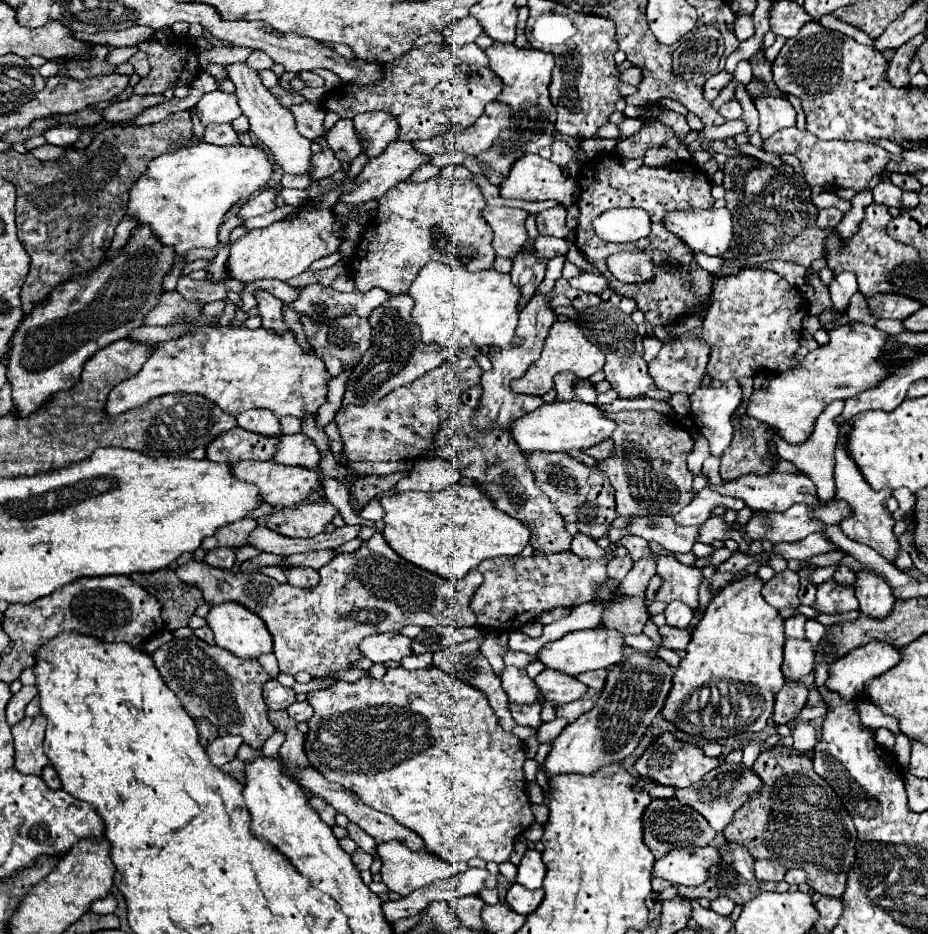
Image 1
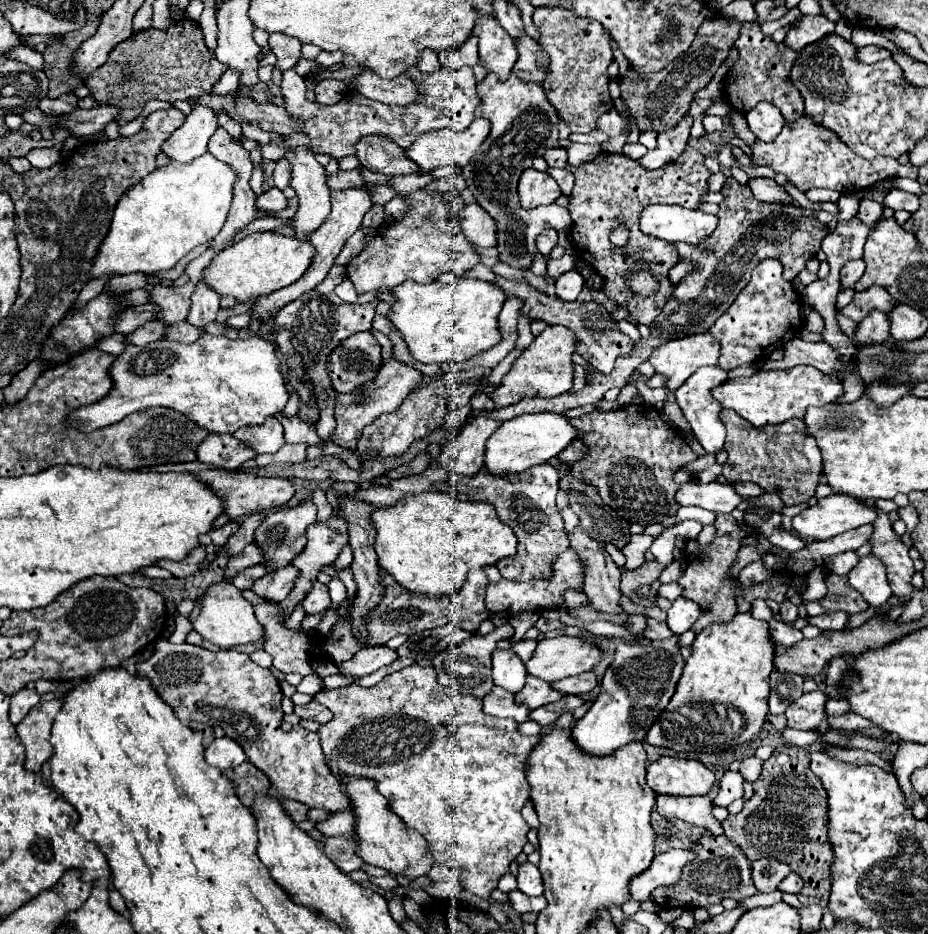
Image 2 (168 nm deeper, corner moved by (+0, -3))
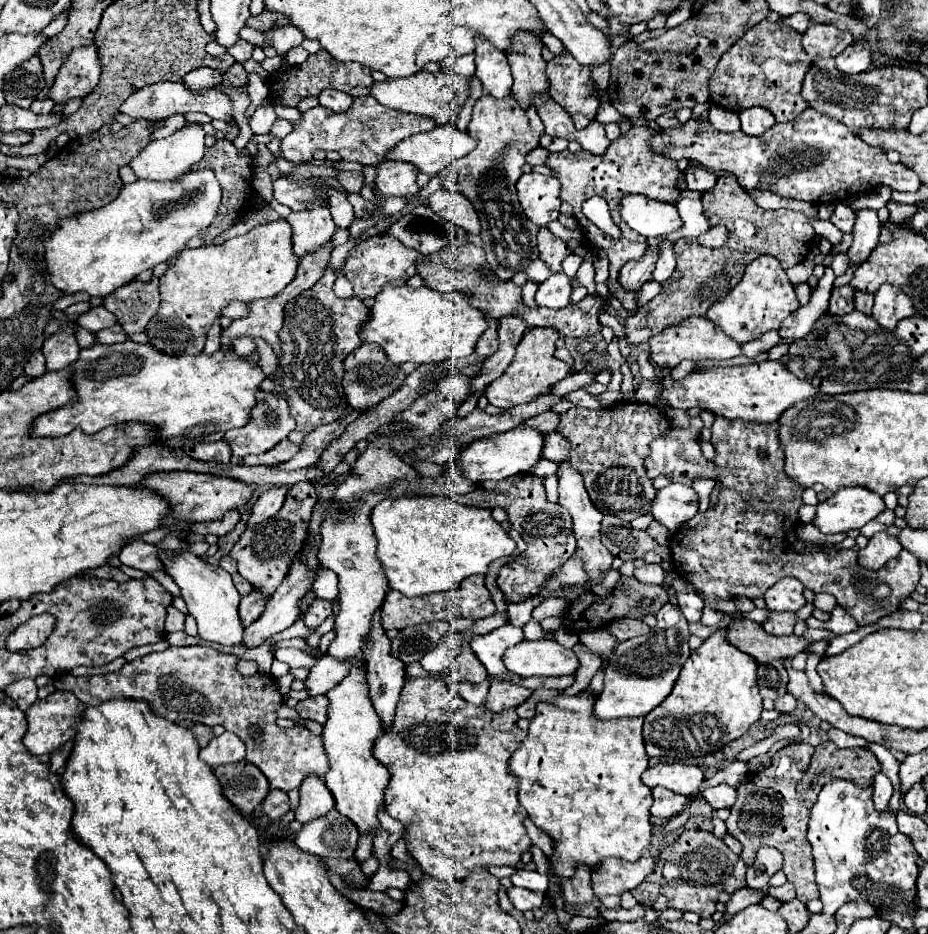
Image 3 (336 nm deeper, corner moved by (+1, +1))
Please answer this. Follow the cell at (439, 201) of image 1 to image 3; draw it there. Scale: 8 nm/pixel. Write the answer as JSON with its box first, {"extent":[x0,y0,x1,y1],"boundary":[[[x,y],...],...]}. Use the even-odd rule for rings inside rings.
{"extent":[345,234,425,300],"boundary":[[[377,234],[349,250],[349,256],[345,262],[345,276],[353,282],[355,298],[359,300],[375,298],[385,284],[403,286],[411,276],[417,274],[417,266],[421,264],[421,260],[425,260],[425,254],[413,248],[407,248],[401,240],[389,234]]]}

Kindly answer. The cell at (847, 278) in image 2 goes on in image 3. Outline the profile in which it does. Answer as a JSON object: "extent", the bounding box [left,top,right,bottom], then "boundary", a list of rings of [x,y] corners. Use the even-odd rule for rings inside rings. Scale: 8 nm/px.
{"extent":[847,210,881,266],"boundary":[[[857,210],[857,222],[853,228],[853,244],[847,250],[849,266],[861,266],[873,252],[879,242],[881,222],[877,210]]]}

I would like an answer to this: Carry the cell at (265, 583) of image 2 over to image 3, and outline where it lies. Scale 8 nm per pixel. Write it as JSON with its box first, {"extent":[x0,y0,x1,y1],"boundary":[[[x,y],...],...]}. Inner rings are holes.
{"extent":[239,588,269,626],"boundary":[[[253,588],[247,596],[243,596],[243,600],[239,604],[239,612],[243,616],[243,626],[249,626],[251,622],[255,622],[261,616],[261,612],[267,606],[267,600],[269,598],[259,588]]]}

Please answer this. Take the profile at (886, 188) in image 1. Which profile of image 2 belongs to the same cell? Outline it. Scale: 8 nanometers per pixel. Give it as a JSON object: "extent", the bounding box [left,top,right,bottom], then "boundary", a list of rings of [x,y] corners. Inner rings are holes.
{"extent":[856,200,882,226],"boundary":[[[862,200],[862,202],[860,202],[860,208],[858,208],[858,212],[856,212],[856,218],[858,218],[858,220],[864,220],[864,224],[872,226],[872,224],[876,224],[876,220],[880,218],[880,214],[882,214],[882,206],[880,206],[878,202]]]}

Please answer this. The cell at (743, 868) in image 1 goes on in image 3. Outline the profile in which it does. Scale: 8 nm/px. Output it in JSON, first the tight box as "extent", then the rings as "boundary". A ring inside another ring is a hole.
{"extent":[633,830,747,918],"boundary":[[[687,830],[683,832],[673,844],[661,850],[659,864],[655,872],[635,888],[633,896],[639,904],[653,908],[653,910],[689,910],[699,914],[701,918],[711,918],[715,912],[715,898],[721,892],[735,892],[739,888],[745,888],[745,872],[747,864],[741,860],[741,856],[733,854],[729,846],[717,838],[713,832],[705,830]]]}

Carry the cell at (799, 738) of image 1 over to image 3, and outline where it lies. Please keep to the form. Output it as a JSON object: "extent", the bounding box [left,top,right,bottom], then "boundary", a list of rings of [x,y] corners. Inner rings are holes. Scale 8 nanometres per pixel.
{"extent":[775,694,797,712],"boundary":[[[785,694],[785,696],[779,696],[775,700],[775,710],[779,712],[793,712],[797,708],[797,700],[791,696],[791,694]]]}

